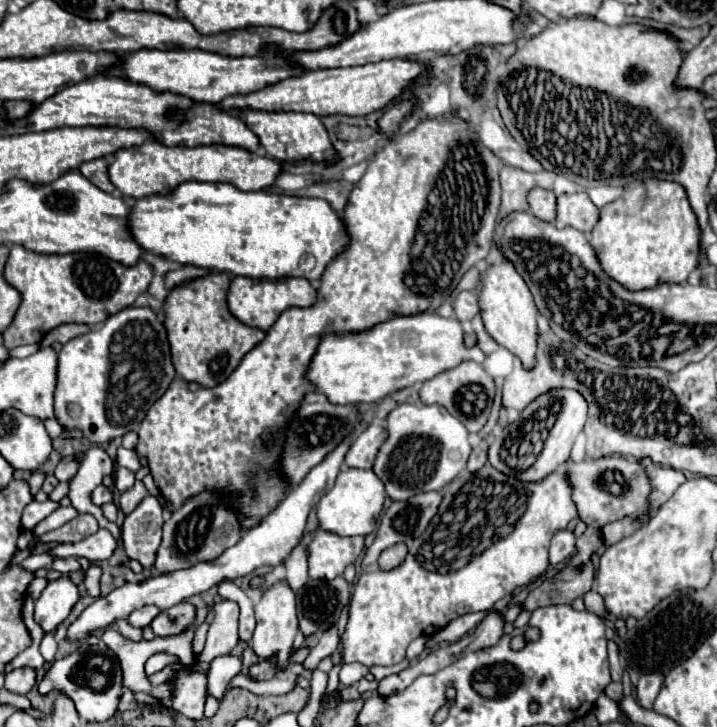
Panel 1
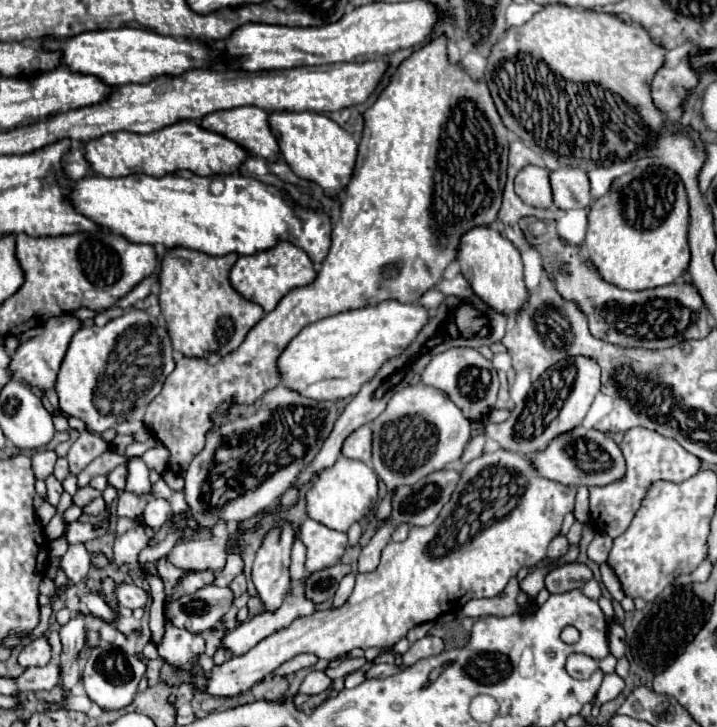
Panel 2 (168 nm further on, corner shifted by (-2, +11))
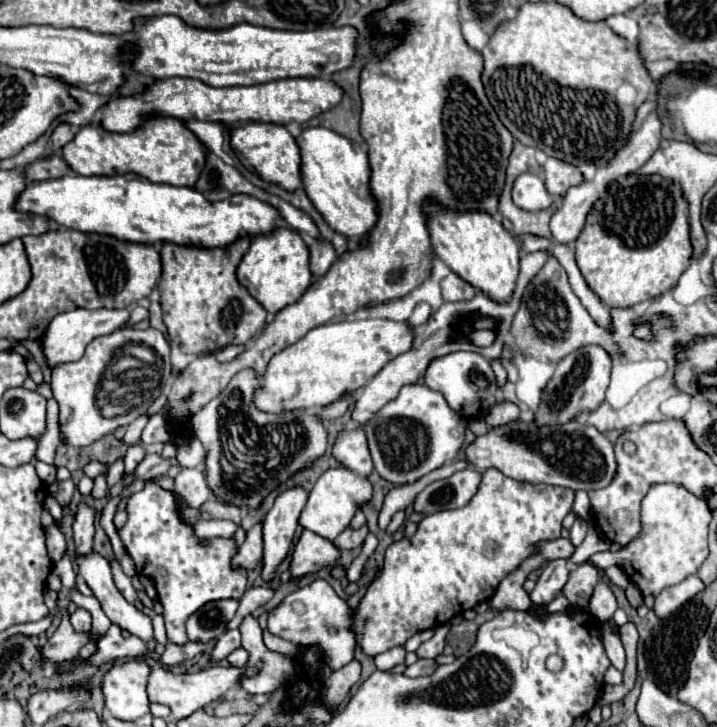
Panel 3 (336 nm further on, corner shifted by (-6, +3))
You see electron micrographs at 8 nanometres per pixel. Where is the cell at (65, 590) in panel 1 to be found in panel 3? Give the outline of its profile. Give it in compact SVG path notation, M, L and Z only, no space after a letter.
M80 505L74 515L74 557L86 557L92 551L94 537L94 511L88 505Z

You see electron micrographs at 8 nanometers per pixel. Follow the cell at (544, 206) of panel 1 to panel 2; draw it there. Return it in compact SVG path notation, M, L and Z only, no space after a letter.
M534 165L524 167L514 179L514 189L516 195L532 207L540 209L552 207L552 189L548 181L548 169L544 167L534 167Z

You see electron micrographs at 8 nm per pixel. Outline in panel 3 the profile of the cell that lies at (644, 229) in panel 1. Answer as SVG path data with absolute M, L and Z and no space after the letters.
M628 175L610 183L606 197L594 203L588 213L586 227L576 239L576 263L590 289L608 307L632 307L670 291L692 263L688 201L682 187L660 175Z

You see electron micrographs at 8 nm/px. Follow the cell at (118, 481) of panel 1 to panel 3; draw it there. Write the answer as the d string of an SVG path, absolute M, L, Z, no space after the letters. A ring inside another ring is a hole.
M146 481L144 489L134 493L134 507L128 505L128 521L118 535L136 563L138 575L154 579L158 601L164 607L164 623L168 641L176 645L188 643L184 623L208 601L218 599L240 599L246 591L246 571L234 571L230 567L230 557L236 553L232 539L212 539L208 545L200 545L192 529L178 517L178 507L174 495L164 491L154 481ZM150 499L150 513L148 513Z

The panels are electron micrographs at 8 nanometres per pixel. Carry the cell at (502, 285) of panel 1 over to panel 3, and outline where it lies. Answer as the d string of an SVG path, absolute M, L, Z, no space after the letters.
M434 203L424 207L436 255L466 283L496 303L508 303L520 273L520 243L488 213L450 213Z

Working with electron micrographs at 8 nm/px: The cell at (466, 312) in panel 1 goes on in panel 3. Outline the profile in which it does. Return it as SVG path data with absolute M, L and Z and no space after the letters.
M450 273L440 281L444 301L468 301L476 295L476 289L468 285L464 279L460 279L456 273Z

